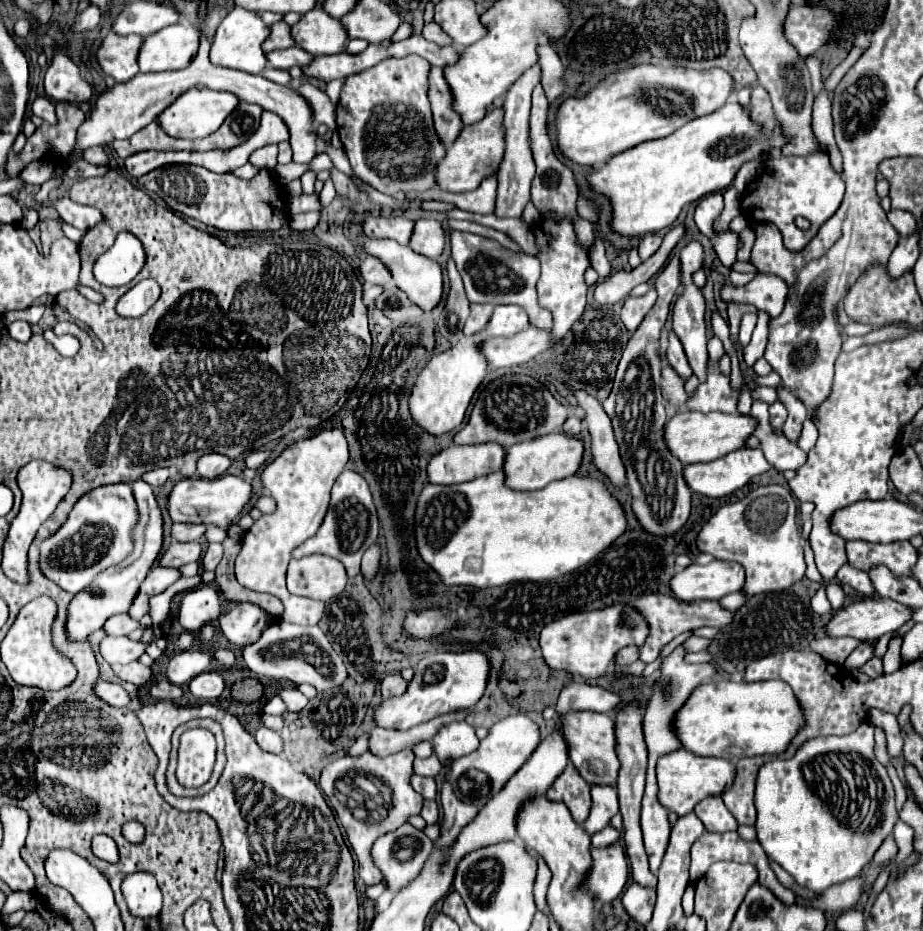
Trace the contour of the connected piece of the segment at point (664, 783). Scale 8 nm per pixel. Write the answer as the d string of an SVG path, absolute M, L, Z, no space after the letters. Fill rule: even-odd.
M677 749L673 753L659 757L659 761L657 761L657 785L659 785L657 799L665 809L669 809L681 817L681 815L691 813L693 807L701 799L721 795L727 787L731 787L731 779L733 779L733 763L731 761L703 759L699 755L691 755L689 751Z

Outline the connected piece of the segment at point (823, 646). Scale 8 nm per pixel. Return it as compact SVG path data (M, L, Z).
M813 639L809 643L809 649L823 655L827 661L835 665L843 665L843 661L849 657L849 653L859 645L857 639Z

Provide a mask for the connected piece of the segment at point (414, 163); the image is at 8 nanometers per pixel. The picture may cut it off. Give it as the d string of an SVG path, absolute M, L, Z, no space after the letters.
M409 55L404 60L395 60L395 63L390 61L390 65L377 65L361 71L343 83L341 101L337 105L337 133L355 175L385 195L395 195L399 191L425 191L435 185L435 163L445 155L445 147L435 135L427 103L429 67L431 65L423 57Z

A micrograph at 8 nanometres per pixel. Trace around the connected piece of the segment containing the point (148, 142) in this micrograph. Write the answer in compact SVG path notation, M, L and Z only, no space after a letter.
M153 121L143 131L135 133L131 139L115 141L111 145L117 151L117 155L121 159L125 159L125 157L129 157L129 155L133 155L137 151L145 151L145 149L165 151L167 149L167 135L163 135L163 131L159 131L159 125L155 125L155 121Z

